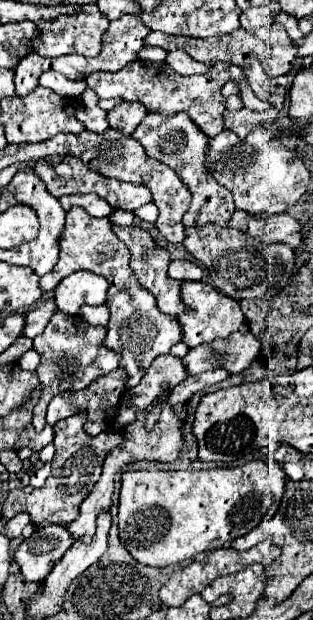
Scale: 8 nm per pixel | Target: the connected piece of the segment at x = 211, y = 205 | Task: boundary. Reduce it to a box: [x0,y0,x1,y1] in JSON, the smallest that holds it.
[132,113,234,227]

